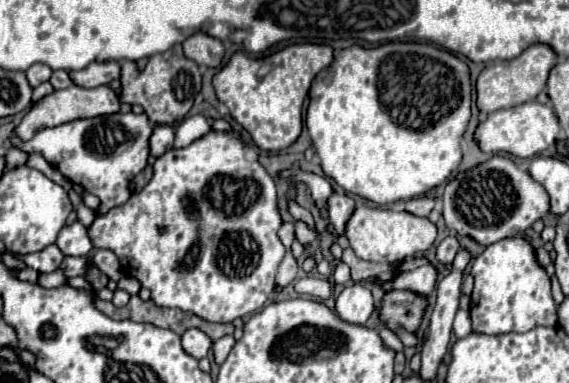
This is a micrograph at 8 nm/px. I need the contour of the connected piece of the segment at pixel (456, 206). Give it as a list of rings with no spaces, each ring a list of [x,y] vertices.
[[[494,156],[488,162],[478,164],[452,182],[446,184],[442,196],[442,214],[450,230],[472,236],[482,246],[498,242],[510,236],[522,236],[536,220],[550,212],[550,198],[546,190],[530,178],[526,170],[520,170],[510,158]]]

